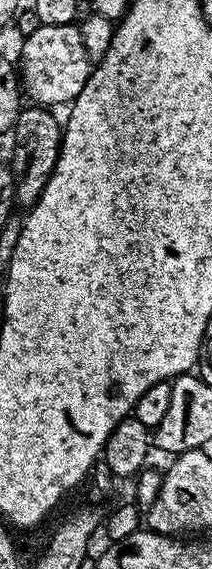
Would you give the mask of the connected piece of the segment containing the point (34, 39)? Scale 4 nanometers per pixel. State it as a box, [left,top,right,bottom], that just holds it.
[19,23,93,108]

